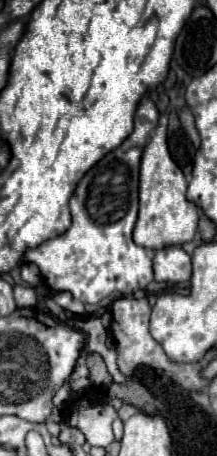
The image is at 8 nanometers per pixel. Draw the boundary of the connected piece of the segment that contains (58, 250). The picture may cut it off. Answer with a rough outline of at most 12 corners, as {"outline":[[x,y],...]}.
{"outline":[[135,128],[77,184],[65,234],[23,254],[55,292],[99,304],[153,280],[131,238],[139,162]]}

